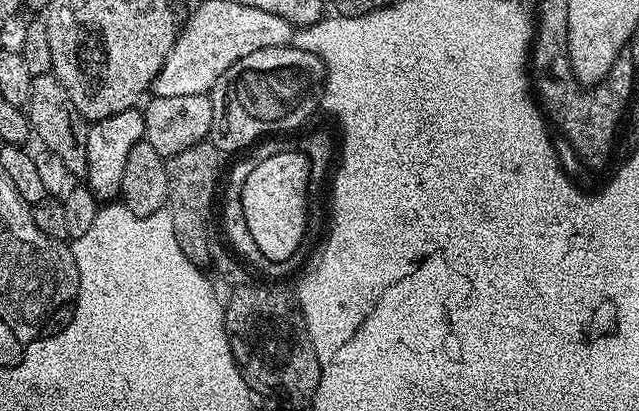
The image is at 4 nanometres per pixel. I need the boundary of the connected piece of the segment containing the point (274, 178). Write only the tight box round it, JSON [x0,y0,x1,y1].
[238,150,307,259]

